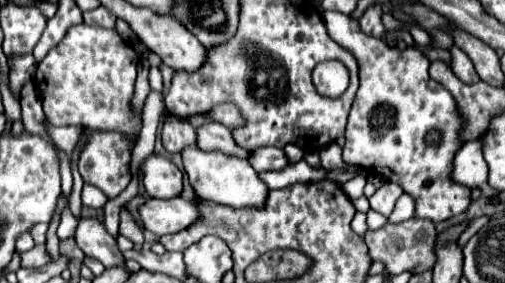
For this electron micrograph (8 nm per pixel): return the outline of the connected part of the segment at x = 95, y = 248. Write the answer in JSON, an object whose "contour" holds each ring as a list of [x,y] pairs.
{"contour":[[[79,217],[77,229],[73,239],[81,247],[81,251],[93,259],[99,259],[105,267],[125,265],[125,261],[119,261],[119,247],[115,243],[115,237],[111,237],[105,229],[105,225],[95,217]]]}

